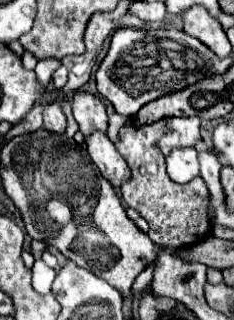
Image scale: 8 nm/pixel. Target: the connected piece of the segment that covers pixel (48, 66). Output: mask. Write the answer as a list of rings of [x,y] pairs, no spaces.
[[[44,59],[44,61],[38,61],[38,65],[36,65],[36,69],[34,69],[38,83],[46,87],[48,81],[50,81],[50,77],[52,77],[52,73],[54,73],[60,65],[62,65],[62,63],[56,61],[56,59]]]

